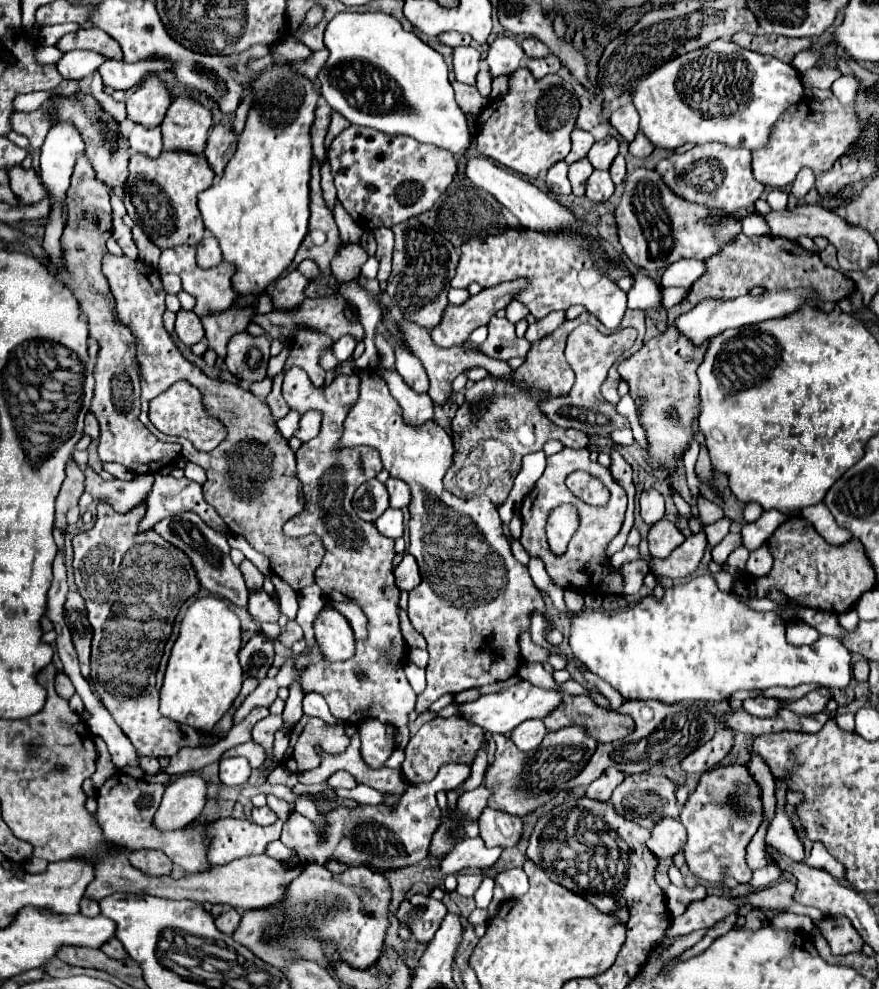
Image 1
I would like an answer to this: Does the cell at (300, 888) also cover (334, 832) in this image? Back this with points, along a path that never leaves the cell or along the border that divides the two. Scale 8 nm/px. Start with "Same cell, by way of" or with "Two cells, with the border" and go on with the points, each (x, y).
Two cells, with the border (306, 866), (308, 864), (326, 865)

